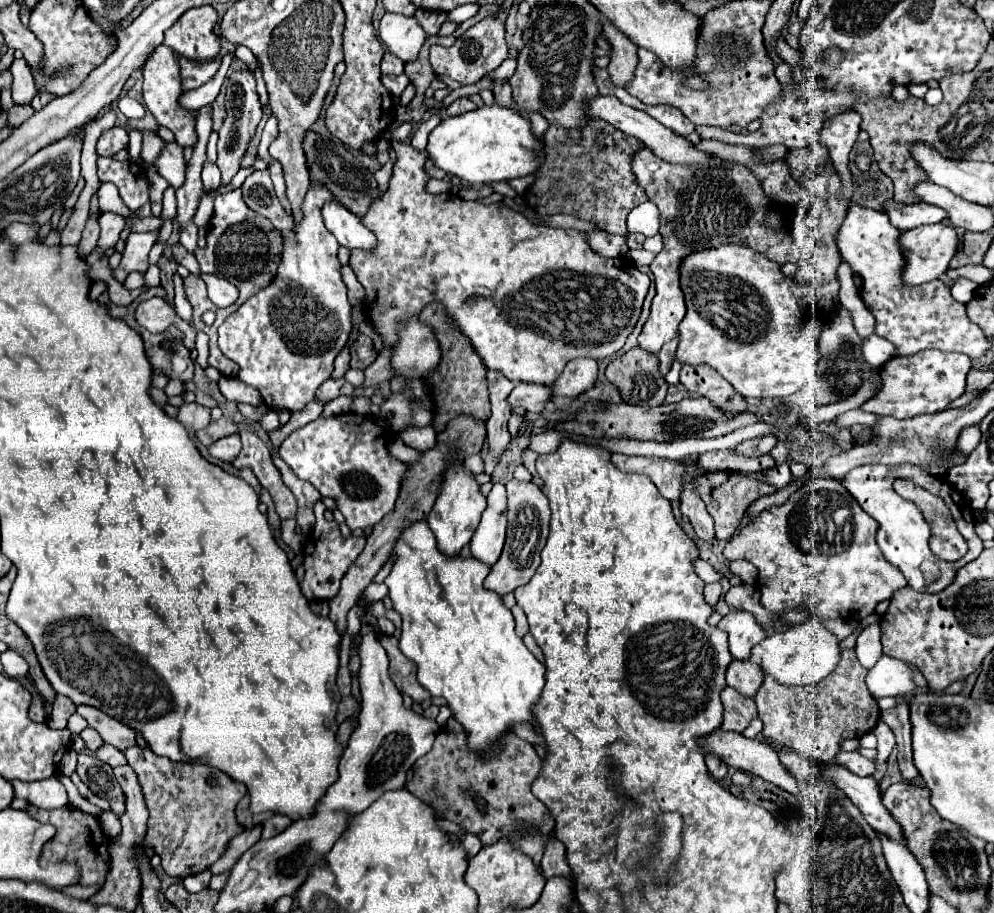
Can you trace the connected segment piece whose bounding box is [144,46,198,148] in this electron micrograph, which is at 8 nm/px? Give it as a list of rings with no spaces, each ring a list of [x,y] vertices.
[[[158,46],[152,52],[152,58],[144,64],[144,106],[154,114],[154,118],[170,128],[176,136],[176,142],[186,148],[196,144],[196,112],[186,110],[180,106],[178,98],[182,94],[182,80],[180,80],[180,64],[178,54],[168,46]]]

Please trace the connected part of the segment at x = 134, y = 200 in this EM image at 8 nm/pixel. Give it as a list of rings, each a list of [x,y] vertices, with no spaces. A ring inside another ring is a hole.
[[[98,158],[98,178],[102,182],[112,182],[114,186],[118,186],[120,196],[130,210],[136,210],[150,200],[150,182],[146,177],[146,172],[140,168],[140,164],[134,164],[130,160],[120,162],[116,158]]]

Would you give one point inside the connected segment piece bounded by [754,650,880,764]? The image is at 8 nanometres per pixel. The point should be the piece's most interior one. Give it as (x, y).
(814, 720)

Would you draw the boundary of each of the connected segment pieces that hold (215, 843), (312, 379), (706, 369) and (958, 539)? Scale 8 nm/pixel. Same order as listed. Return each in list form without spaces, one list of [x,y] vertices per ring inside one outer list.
[[[134,746],[134,748],[126,748],[124,754],[128,758],[128,764],[138,774],[140,786],[144,790],[146,806],[150,810],[148,832],[146,832],[146,838],[142,844],[144,850],[154,848],[154,852],[162,860],[164,872],[172,878],[186,878],[186,876],[206,870],[212,862],[216,862],[222,856],[230,838],[234,838],[236,834],[240,834],[244,830],[234,818],[234,808],[236,808],[238,800],[246,794],[246,786],[230,780],[230,776],[226,776],[224,772],[220,772],[216,768],[200,768],[198,762],[172,764],[170,760],[156,756],[150,748]]]
[[[312,180],[302,202],[304,218],[300,222],[294,222],[294,240],[284,240],[278,274],[266,288],[250,296],[236,312],[232,312],[218,328],[218,346],[230,360],[240,366],[238,378],[258,388],[264,404],[274,410],[286,408],[290,412],[296,412],[312,402],[316,388],[330,378],[334,370],[334,358],[346,346],[352,330],[352,306],[346,296],[348,290],[342,280],[342,264],[338,260],[340,244],[326,230],[320,214],[322,206],[328,202],[338,202],[338,198],[326,188],[326,184]]]
[[[684,364],[680,382],[686,386],[686,380],[696,380],[694,394],[712,400],[714,404],[718,404],[726,412],[740,414],[740,412],[748,410],[744,398],[738,396],[736,390],[710,366],[690,366],[690,364]]]
[[[898,478],[898,482],[894,482],[894,490],[900,496],[904,496],[906,500],[916,502],[920,506],[920,510],[924,512],[926,520],[932,526],[930,548],[938,558],[954,562],[966,554],[966,550],[968,550],[966,540],[960,536],[960,532],[956,532],[956,524],[941,498],[926,492],[918,484],[914,484],[910,480],[902,480],[902,478]]]

